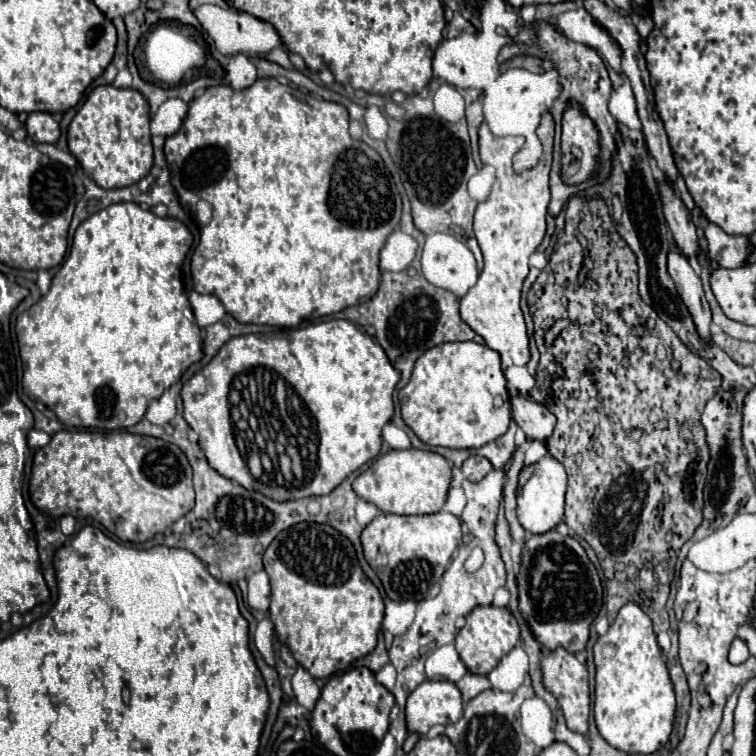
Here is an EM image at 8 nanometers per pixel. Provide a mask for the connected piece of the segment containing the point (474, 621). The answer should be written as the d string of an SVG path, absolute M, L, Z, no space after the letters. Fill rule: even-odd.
M480 605L472 609L466 617L466 625L456 635L456 651L470 673L486 675L490 673L498 661L508 655L520 639L520 628L515 617L506 607L494 607L494 605Z

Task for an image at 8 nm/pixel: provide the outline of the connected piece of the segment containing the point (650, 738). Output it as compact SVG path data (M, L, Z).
M628 603L618 611L616 621L610 625L606 635L600 635L594 645L594 663L596 663L596 687L594 687L594 719L600 735L616 749L626 753L654 753L668 743L672 733L674 715L676 715L676 695L674 685L668 673L668 667L662 659L656 633L652 629L650 617L636 605Z

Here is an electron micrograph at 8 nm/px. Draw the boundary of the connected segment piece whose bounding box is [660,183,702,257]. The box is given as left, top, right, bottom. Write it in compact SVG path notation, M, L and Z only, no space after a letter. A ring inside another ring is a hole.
M666 183L660 189L660 195L664 203L664 215L676 247L680 249L680 253L684 253L684 257L696 257L702 251L702 247L700 247L696 225L690 219L690 211L684 207L682 199L676 195L670 183Z

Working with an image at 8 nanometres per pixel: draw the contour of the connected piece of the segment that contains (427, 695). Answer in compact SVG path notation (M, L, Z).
M424 681L406 701L408 733L426 735L434 725L450 725L462 717L462 695L450 681Z

